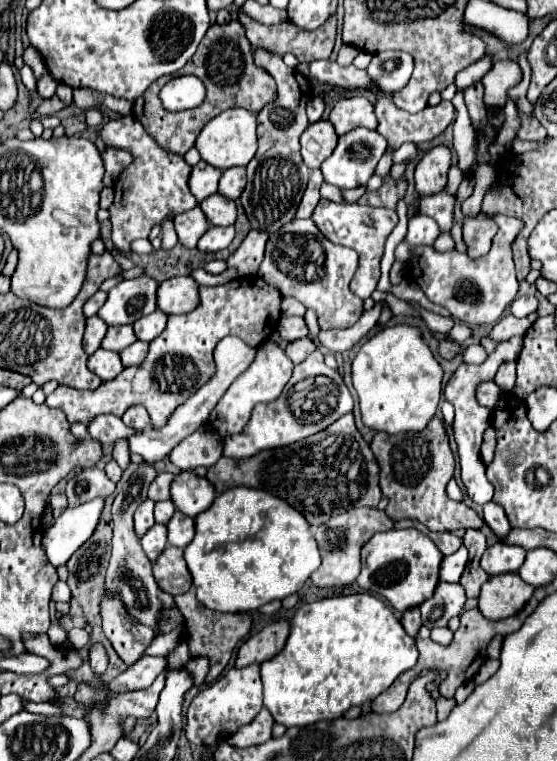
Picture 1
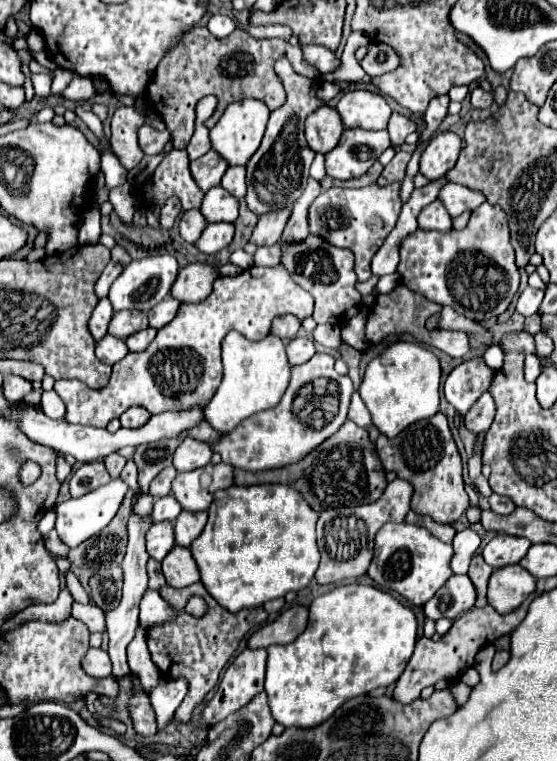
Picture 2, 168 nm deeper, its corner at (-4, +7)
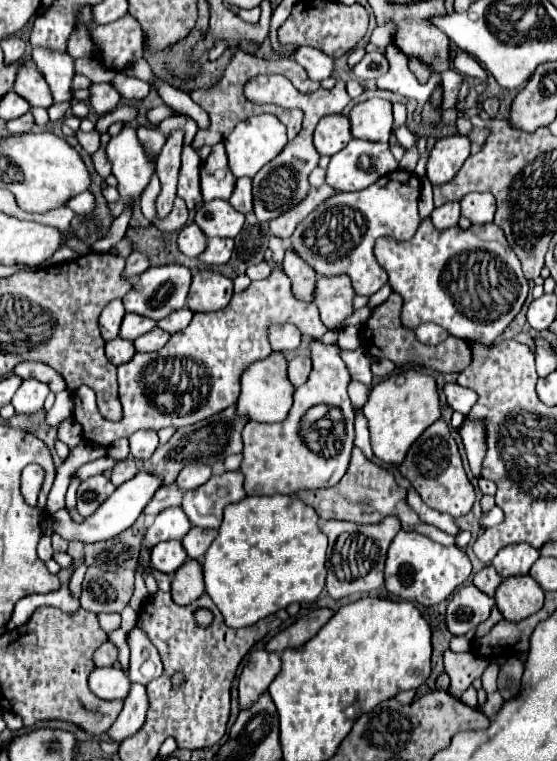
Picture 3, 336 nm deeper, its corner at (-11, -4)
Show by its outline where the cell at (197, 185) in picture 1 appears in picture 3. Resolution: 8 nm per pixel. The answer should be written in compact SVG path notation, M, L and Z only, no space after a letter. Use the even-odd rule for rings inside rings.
M224 144L212 146L210 156L200 166L200 182L204 200L214 200L214 198L228 200L232 196L236 178L228 168Z

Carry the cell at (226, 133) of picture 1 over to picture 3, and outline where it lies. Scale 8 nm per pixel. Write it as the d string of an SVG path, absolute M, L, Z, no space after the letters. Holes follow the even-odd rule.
M260 114L260 116L252 116L240 122L234 128L234 132L224 140L232 174L236 178L244 178L244 176L252 178L264 164L268 164L272 158L276 158L282 152L287 142L286 127L272 114Z

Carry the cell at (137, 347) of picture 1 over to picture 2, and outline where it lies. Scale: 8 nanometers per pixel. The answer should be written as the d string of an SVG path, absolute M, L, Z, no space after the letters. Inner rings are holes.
M147 327L147 329L143 329L143 331L139 331L139 333L131 335L131 337L127 337L125 343L127 343L129 351L143 351L143 349L147 349L149 343L155 339L155 333L157 333L155 329Z

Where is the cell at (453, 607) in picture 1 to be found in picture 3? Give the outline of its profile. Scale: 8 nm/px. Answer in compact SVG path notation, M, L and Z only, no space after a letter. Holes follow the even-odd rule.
M464 584L448 602L446 624L454 636L472 634L480 622L488 620L494 606L494 598L486 596L474 584Z

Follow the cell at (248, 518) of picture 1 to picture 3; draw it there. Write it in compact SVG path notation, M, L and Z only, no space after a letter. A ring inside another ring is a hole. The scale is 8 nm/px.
M246 496L238 504L226 506L224 522L216 540L204 554L204 584L206 594L218 606L224 622L234 628L250 626L268 614L286 608L292 602L314 602L324 590L326 580L326 546L328 540L318 526L318 514L312 506L296 496Z

